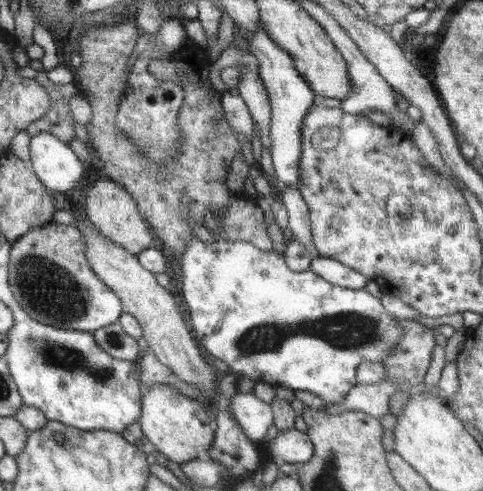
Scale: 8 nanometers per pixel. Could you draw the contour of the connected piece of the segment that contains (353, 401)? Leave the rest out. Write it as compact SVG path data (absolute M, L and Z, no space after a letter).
M384 379L381 382L364 385L356 384L340 402L344 411L363 411L379 419L389 413L389 400L398 393L397 381Z

